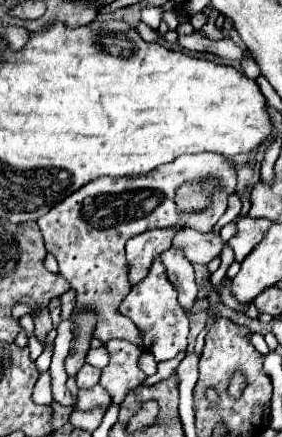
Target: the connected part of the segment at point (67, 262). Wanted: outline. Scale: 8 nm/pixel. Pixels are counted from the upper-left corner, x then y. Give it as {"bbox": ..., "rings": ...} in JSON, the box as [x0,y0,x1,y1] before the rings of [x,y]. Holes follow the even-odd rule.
{"bbox":[38,153,236,351],"rings":[[[220,153],[180,155],[172,163],[152,169],[148,175],[132,175],[124,179],[94,179],[38,219],[38,225],[44,233],[46,251],[56,257],[60,275],[76,291],[76,305],[90,305],[100,315],[94,329],[96,339],[104,343],[110,339],[124,339],[136,343],[142,351],[146,351],[138,327],[130,319],[124,319],[116,313],[122,299],[130,293],[124,243],[132,235],[144,233],[148,229],[170,227],[178,223],[200,233],[208,233],[212,231],[214,223],[224,215],[228,207],[228,197],[234,193],[236,167],[228,161],[228,157]],[[208,181],[216,181],[216,187],[210,193],[208,207],[204,207],[202,211],[180,213],[176,209],[176,189],[184,183],[206,185]]]}

